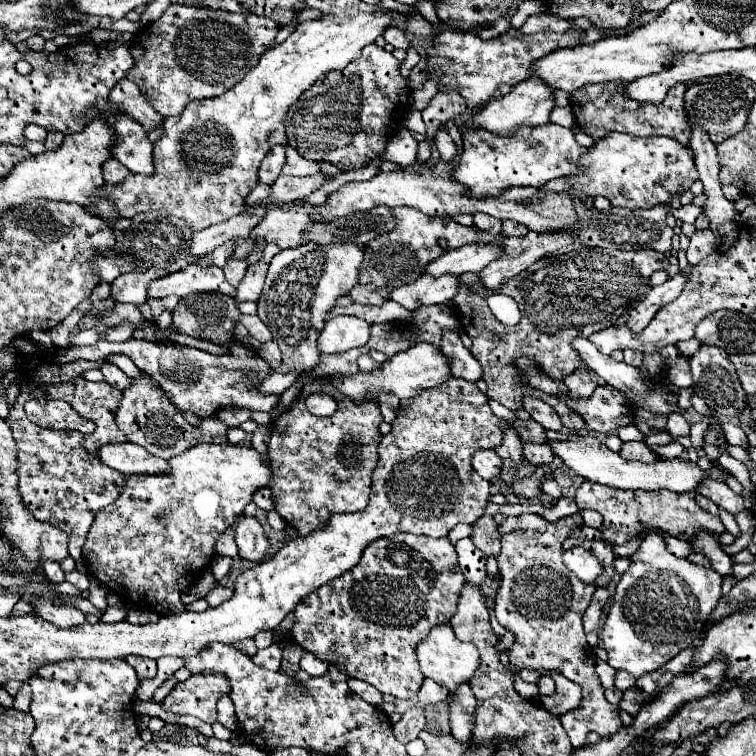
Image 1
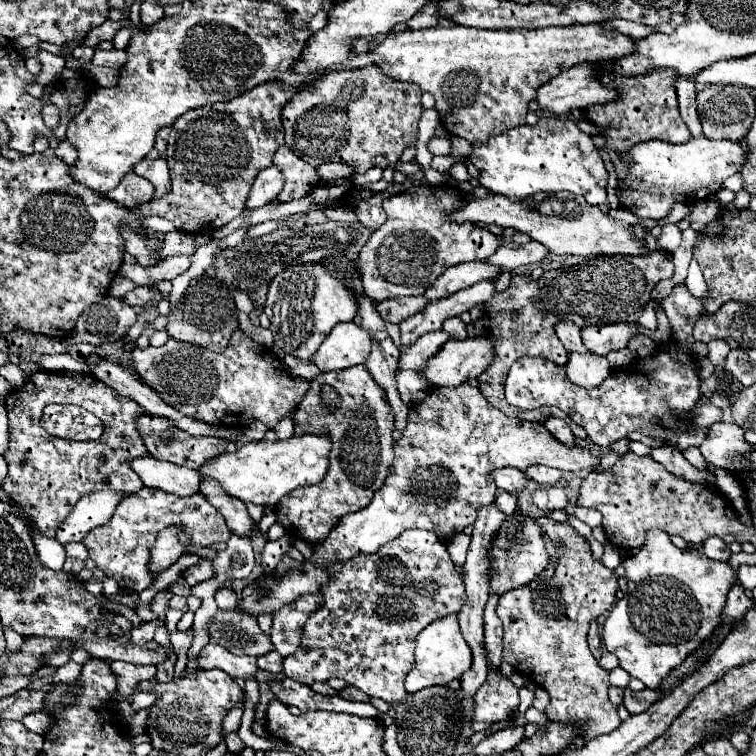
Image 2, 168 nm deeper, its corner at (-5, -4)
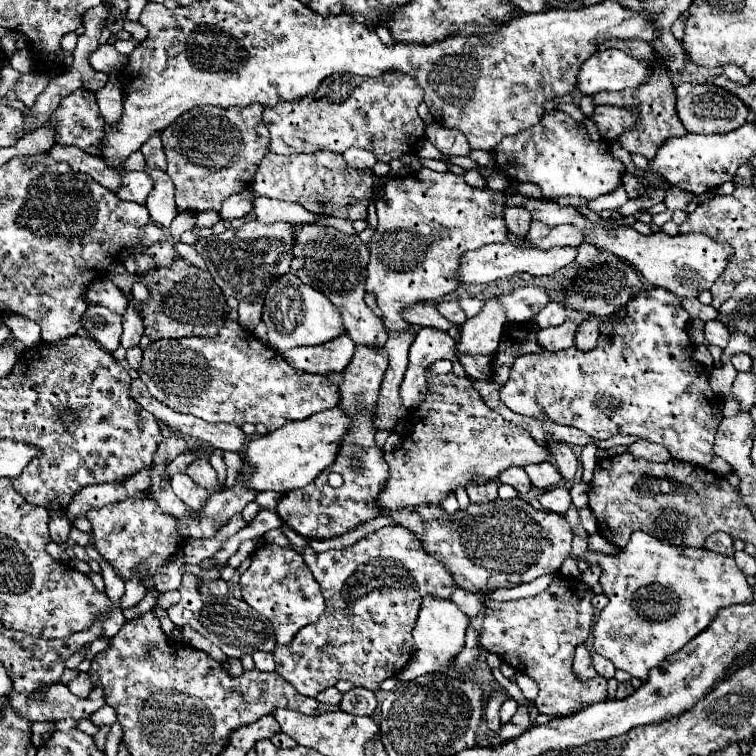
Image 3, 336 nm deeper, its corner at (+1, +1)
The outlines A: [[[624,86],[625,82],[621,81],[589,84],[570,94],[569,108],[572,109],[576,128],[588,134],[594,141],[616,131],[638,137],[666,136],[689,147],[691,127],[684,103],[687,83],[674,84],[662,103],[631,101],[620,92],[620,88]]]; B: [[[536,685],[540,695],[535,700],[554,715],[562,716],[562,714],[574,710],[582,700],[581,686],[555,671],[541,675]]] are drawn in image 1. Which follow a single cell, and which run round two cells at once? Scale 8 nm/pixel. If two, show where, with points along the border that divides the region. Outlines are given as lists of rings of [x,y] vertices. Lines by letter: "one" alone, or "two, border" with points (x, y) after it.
A: one
B: two, border (548, 673), (555, 683), (555, 690), (550, 695), (539, 695)

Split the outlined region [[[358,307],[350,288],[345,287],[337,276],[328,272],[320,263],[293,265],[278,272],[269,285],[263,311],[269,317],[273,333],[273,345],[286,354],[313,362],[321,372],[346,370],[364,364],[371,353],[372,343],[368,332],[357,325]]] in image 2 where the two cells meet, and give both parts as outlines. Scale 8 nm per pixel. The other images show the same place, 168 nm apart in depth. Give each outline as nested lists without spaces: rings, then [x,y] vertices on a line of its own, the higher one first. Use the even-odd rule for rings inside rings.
[[[319,262],[288,266],[278,272],[269,285],[263,309],[270,320],[270,329],[274,338],[273,345],[279,346],[286,354],[292,354],[307,361],[310,361],[321,343],[326,340],[331,329],[342,321],[354,321],[357,318],[357,310],[356,298],[350,288],[345,287],[337,276],[328,272]]]
[[[355,320],[342,321],[331,329],[310,362],[321,372],[346,370],[364,364],[371,349],[371,337],[366,330]]]

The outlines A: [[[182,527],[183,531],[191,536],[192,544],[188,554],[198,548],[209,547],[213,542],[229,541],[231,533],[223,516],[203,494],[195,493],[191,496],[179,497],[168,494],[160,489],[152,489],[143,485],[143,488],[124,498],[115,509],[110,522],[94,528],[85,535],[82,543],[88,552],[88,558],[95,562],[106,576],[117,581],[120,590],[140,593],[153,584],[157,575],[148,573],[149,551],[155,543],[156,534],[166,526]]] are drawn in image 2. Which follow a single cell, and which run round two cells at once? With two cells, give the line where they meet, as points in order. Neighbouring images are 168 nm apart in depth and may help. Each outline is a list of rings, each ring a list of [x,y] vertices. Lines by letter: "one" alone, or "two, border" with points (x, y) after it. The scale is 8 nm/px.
A: one

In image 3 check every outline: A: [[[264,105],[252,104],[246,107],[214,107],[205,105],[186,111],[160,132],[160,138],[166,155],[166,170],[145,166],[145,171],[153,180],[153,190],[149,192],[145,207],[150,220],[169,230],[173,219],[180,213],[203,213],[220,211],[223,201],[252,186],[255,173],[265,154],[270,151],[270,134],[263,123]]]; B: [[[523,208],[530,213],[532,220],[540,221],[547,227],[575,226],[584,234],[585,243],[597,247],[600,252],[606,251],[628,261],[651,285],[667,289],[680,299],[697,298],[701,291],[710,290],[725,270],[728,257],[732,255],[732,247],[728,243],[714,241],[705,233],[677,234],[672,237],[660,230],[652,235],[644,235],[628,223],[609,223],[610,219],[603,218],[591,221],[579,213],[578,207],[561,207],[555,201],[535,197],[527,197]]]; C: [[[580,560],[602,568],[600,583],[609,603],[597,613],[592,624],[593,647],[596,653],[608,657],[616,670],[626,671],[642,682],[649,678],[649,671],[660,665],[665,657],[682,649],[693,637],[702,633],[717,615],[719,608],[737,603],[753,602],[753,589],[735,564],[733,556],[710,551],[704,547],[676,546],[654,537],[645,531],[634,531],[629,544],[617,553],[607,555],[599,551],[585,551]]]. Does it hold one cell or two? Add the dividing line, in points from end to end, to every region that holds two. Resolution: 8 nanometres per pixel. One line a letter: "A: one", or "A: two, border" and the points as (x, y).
A: two, border (166, 170), (166, 174), (172, 180), (174, 188), (173, 201), (178, 213)
B: one
C: one

